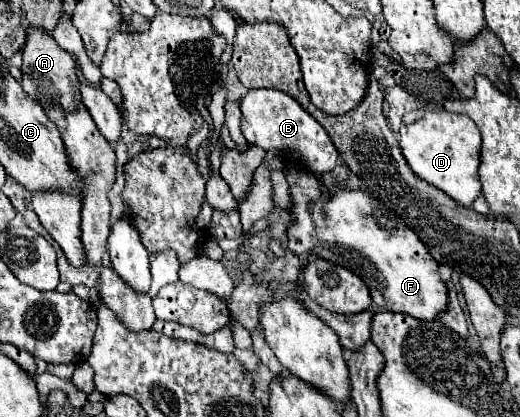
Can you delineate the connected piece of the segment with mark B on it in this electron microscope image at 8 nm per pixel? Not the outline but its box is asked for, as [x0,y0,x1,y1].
[240,89,340,173]

